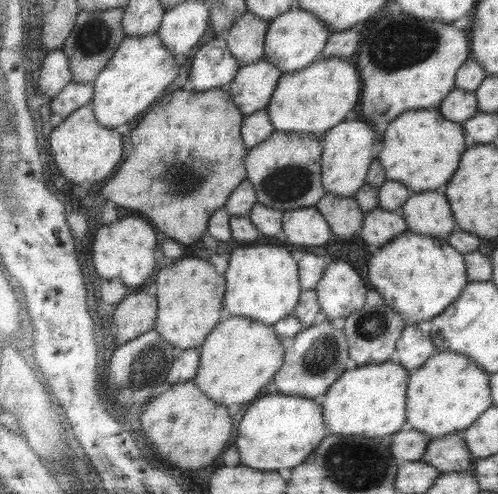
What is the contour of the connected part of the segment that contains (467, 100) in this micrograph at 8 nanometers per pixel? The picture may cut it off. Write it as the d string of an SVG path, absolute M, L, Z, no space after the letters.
M456 88L446 95L437 110L442 113L443 117L458 124L462 124L479 112L476 95L473 92L466 92Z

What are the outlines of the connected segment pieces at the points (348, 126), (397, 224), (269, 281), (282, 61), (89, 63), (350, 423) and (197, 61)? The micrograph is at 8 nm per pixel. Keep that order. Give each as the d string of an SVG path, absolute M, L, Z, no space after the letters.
M361 118L339 122L322 136L322 186L328 194L341 197L354 197L365 183L373 151L378 146L374 125Z
M376 207L364 215L358 234L366 244L381 247L406 230L405 218L400 215L399 211Z
M254 244L248 248L235 248L229 259L228 268L223 274L225 276L225 295L223 308L230 312L231 316L244 317L273 326L281 318L293 314L293 310L301 295L301 284L299 281L299 268L294 261L290 250L281 245Z
M298 8L288 10L277 18L269 21L264 43L264 56L262 60L277 66L284 74L305 69L320 58L332 32L314 14Z
M122 8L104 11L96 10L96 12L82 10L79 12L75 28L64 41L62 48L68 57L74 82L92 83L98 73L104 70L118 45L126 37L122 28L123 13Z
M389 361L348 368L326 391L320 404L327 434L382 438L404 428L409 374L401 364Z
M228 29L216 34L215 39L206 41L196 52L192 62L190 84L194 91L227 89L234 80L241 64L227 49Z

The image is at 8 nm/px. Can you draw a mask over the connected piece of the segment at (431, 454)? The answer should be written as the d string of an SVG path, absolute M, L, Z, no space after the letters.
M458 432L431 439L420 460L434 466L441 473L451 473L470 468L474 456L468 450L462 432Z

